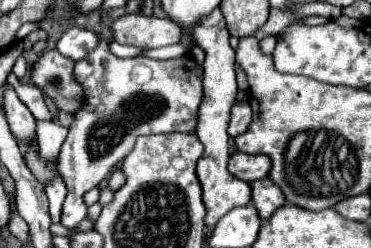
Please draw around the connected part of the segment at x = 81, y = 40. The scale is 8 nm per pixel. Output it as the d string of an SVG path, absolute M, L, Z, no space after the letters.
M71 28L61 36L57 50L63 56L71 58L73 62L85 60L87 54L93 50L93 32L81 30L81 28Z

